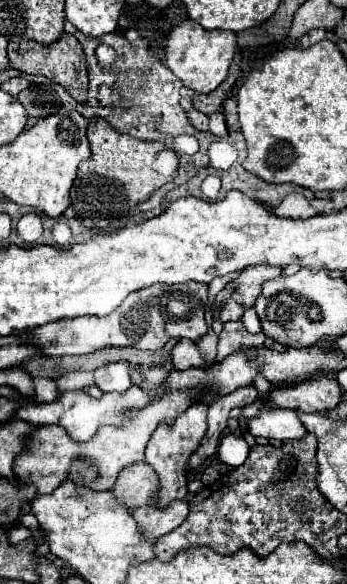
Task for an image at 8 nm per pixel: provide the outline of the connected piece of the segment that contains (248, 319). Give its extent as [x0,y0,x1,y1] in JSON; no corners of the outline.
[243,308,261,332]

